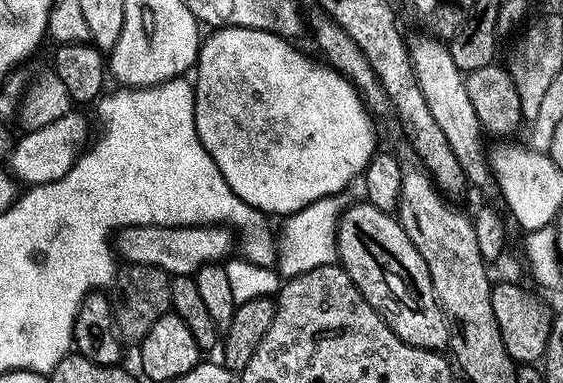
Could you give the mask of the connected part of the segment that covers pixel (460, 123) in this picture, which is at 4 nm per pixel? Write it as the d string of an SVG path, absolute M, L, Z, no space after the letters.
M425 38L409 44L410 61L414 64L414 72L424 93L424 101L428 101L428 109L432 109L436 125L440 125L444 137L448 137L448 145L452 145L452 153L456 153L456 161L460 161L467 180L473 186L474 183L478 187L491 186L494 183L494 172L490 169L484 147L482 151L484 128L476 109L472 109L472 101L466 88L466 75L456 65L456 61L452 61L450 48L441 38Z

